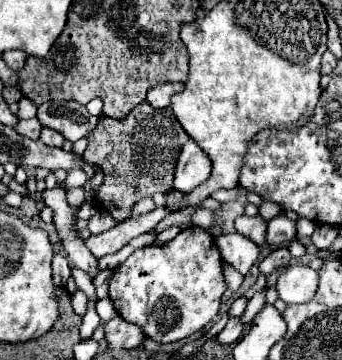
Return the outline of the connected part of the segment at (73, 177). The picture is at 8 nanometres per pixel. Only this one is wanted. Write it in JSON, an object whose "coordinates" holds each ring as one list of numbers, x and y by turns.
{"coordinates":[[73,169,67,172,64,185,78,185,78,187,82,187,82,185,86,185,86,181,88,181,88,176,85,171]]}

